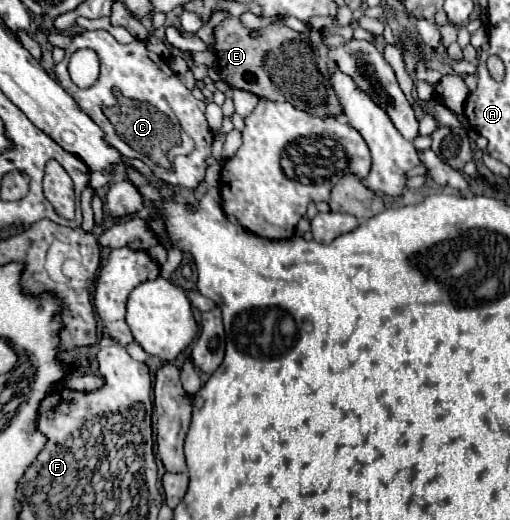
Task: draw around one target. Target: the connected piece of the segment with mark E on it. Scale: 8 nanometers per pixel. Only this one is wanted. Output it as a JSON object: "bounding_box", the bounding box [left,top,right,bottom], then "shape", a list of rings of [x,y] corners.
{"bounding_box":[214,16,342,118],"shape":[[[228,16],[214,28],[216,70],[230,88],[256,94],[262,100],[290,102],[296,110],[304,110],[318,118],[340,116],[342,106],[330,84],[330,68],[326,52],[316,48],[304,32],[288,26],[268,24],[262,28],[246,28],[240,18]]]}

